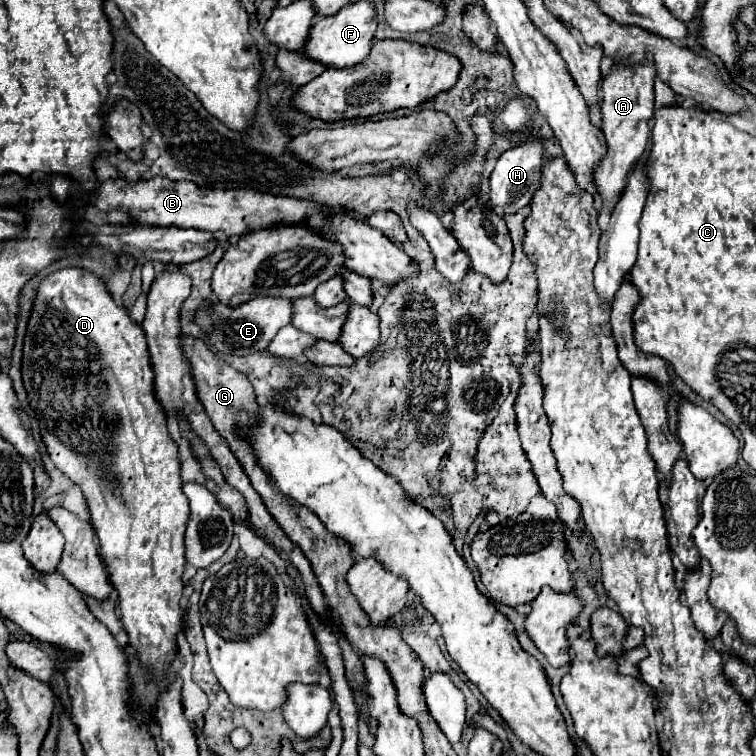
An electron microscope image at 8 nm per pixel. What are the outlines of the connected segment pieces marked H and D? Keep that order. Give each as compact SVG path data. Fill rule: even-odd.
M529 137L525 143L507 149L499 157L495 171L491 173L491 193L489 193L491 205L501 207L503 213L515 213L531 203L535 189L539 189L539 177L543 169L543 151L545 151L543 139Z
M61 269L51 273L47 279L41 281L33 315L27 327L25 335L25 347L23 347L23 383L29 395L29 403L33 411L39 417L39 427L43 441L47 445L49 459L55 463L57 469L61 469L73 483L77 483L89 503L91 509L91 523L95 527L97 539L99 539L99 555L107 563L107 571L111 573L113 589L119 593L119 607L121 607L121 621L123 629L129 635L129 645L133 645L139 651L139 659L145 667L149 667L157 677L163 675L163 671L171 665L177 651L177 633L181 627L185 627L185 617L181 613L181 597L183 597L183 567L185 567L185 543L183 543L183 529L187 527L187 497L183 497L183 481L181 481L181 463L177 459L177 443L171 439L167 431L167 415L163 409L159 409L159 401L155 401L155 373L151 373L151 361L147 357L147 341L145 333L139 325L135 325L127 311L123 307L117 307L111 293L107 293L105 283L95 277L93 273L85 269ZM81 387L105 387L105 393L101 401L83 401L81 403Z

